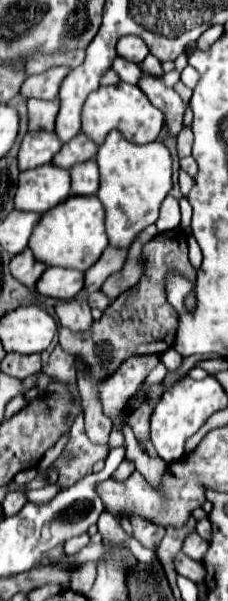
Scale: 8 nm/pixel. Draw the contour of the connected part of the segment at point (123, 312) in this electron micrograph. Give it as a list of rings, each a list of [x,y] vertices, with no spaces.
[[[173,229],[167,233],[159,233],[143,247],[143,275],[137,285],[121,293],[105,311],[99,321],[93,323],[91,331],[83,335],[75,335],[69,331],[69,341],[59,341],[61,349],[73,355],[73,365],[77,365],[77,385],[83,399],[85,411],[85,429],[93,443],[107,443],[109,433],[113,429],[111,419],[105,415],[103,405],[99,401],[99,383],[103,383],[113,371],[119,369],[129,357],[139,355],[161,355],[175,343],[177,317],[171,305],[167,305],[163,293],[163,275],[167,265],[179,265],[187,277],[195,277],[197,269],[187,259],[187,237],[183,229]]]

